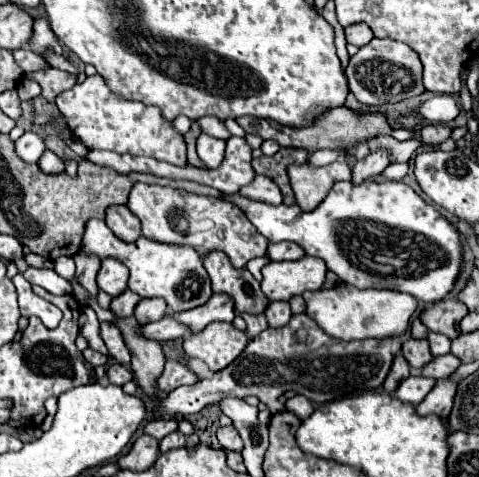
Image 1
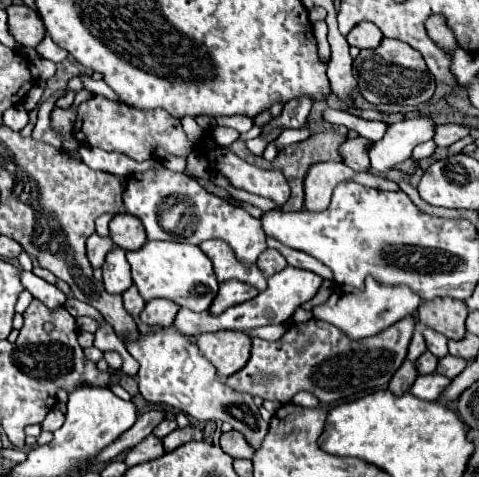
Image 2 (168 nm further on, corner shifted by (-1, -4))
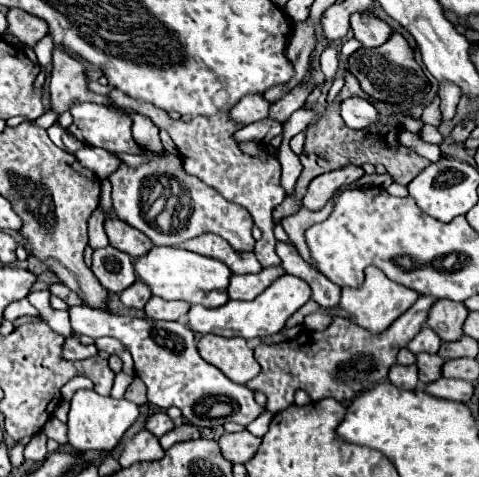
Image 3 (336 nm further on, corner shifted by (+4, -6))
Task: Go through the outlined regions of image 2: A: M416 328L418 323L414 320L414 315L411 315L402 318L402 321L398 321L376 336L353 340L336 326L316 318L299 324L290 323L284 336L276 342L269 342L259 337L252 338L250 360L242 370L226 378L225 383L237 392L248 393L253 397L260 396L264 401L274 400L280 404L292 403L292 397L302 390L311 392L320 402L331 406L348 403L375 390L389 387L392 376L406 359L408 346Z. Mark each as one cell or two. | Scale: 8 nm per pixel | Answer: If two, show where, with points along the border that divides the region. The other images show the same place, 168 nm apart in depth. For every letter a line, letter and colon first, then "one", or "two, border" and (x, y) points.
A: one

